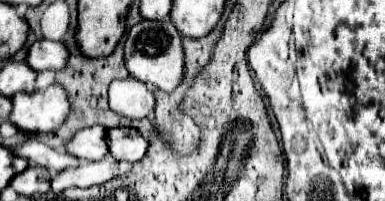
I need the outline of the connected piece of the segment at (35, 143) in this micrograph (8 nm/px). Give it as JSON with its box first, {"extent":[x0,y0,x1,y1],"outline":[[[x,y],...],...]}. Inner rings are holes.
{"extent":[17,140,81,176],"outline":[[[27,140],[21,150],[17,152],[17,156],[27,158],[29,164],[35,166],[43,166],[47,168],[53,176],[59,174],[59,170],[67,170],[71,166],[79,166],[81,160],[75,156],[69,156],[67,152],[57,152],[53,148],[49,148],[47,144],[39,142],[39,140]]]}

